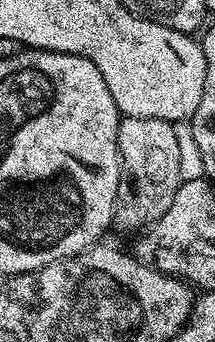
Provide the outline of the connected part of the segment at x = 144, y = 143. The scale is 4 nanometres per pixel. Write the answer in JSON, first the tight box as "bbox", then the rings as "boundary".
{"bbox":[114,117,182,231],"boundary":[[[154,117],[121,118],[118,125],[120,180],[116,194],[114,223],[124,231],[147,229],[170,209],[182,182],[178,165],[178,133],[169,120]]]}

